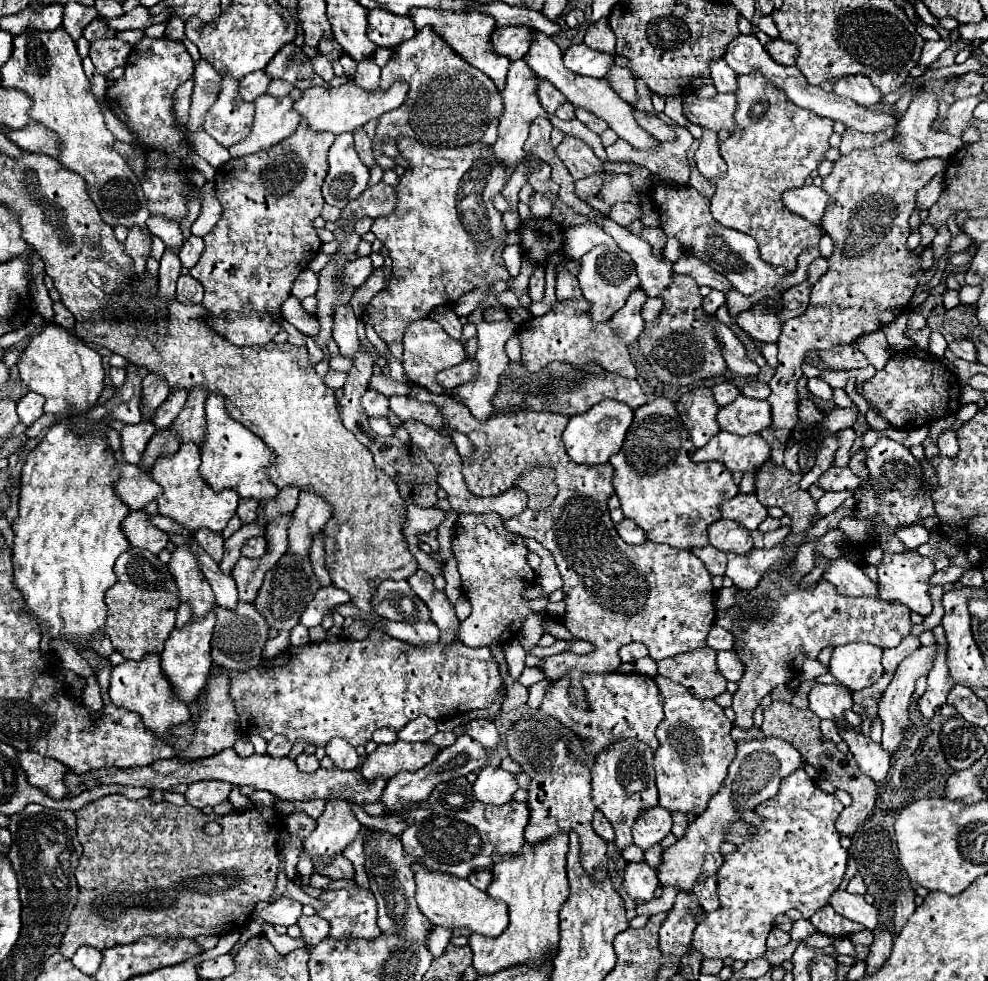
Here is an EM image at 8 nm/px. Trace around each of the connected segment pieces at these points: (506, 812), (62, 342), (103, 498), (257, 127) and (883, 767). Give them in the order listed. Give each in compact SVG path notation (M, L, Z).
M455 778L435 786L425 802L401 816L409 824L401 834L405 854L417 858L429 870L469 878L475 870L491 870L497 860L511 858L523 848L529 806L525 802L487 806L471 794L467 778Z
M49 324L41 334L31 338L17 362L17 368L29 390L45 396L45 414L85 414L97 404L103 392L105 370L101 366L101 356L57 324Z
M55 424L47 430L43 442L29 452L21 472L21 498L19 516L11 522L13 538L13 584L19 588L25 600L27 614L37 618L41 632L47 632L51 640L63 640L75 648L91 648L93 642L103 638L107 606L103 596L117 580L113 566L119 554L129 548L127 538L121 532L121 522L129 514L129 508L117 498L113 482L119 472L115 456L105 438L77 436L67 424Z
M263 94L255 100L255 122L251 134L239 144L233 144L229 154L233 158L241 158L267 150L269 146L289 138L297 130L299 120L301 116L293 110L291 98L273 98Z
M839 728L839 734L849 746L849 752L855 756L863 774L869 774L869 778L877 784L883 782L889 772L889 754L881 748L881 744L875 744L869 736L847 728Z

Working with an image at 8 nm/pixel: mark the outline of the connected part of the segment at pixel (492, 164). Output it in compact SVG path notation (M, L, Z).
M399 138L397 148L409 162L409 170L401 176L397 186L399 202L387 218L377 218L371 226L371 232L389 250L389 258L393 260L393 276L387 290L379 292L377 298L365 306L363 316L363 320L375 328L377 336L385 344L401 342L405 328L411 322L427 318L429 312L441 304L451 306L475 288L489 286L499 280L511 280L507 268L495 260L495 250L507 244L507 230L501 212L493 208L491 198L503 190L509 174L493 152L489 154L489 148L481 142L463 148L425 148L413 138Z

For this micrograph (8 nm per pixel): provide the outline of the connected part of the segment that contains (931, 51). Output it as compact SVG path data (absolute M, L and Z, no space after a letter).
M957 28L950 32L948 39L940 39L938 41L926 41L922 50L921 58L917 66L929 67L953 42L959 39Z

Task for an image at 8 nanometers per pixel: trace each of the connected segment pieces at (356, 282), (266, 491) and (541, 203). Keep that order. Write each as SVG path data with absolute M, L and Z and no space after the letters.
M365 256L365 258L357 258L353 262L349 262L345 268L343 268L343 276L341 276L341 282L343 286L347 288L357 288L361 286L367 276L373 272L373 266L371 266L371 258Z
M211 394L207 398L205 412L207 432L205 444L201 446L201 478L211 486L213 492L229 488L235 490L241 498L253 498L257 502L273 500L279 490L269 482L265 474L265 468L273 462L273 454L267 448L267 444L225 412L225 402L221 394Z
M533 192L531 200L529 200L529 208L535 218L547 218L547 216L551 216L553 206L551 206L551 202L547 202L547 198L543 198L543 194Z

